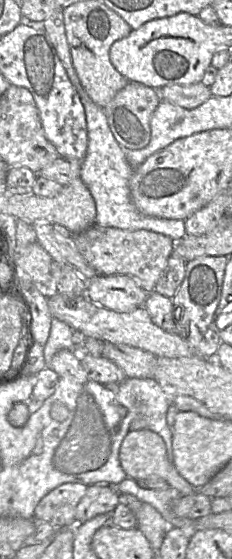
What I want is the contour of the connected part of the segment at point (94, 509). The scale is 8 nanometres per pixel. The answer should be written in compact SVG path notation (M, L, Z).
M92 484L79 501L74 524L83 523L99 514L112 513L120 501L120 494L115 486L108 484Z

